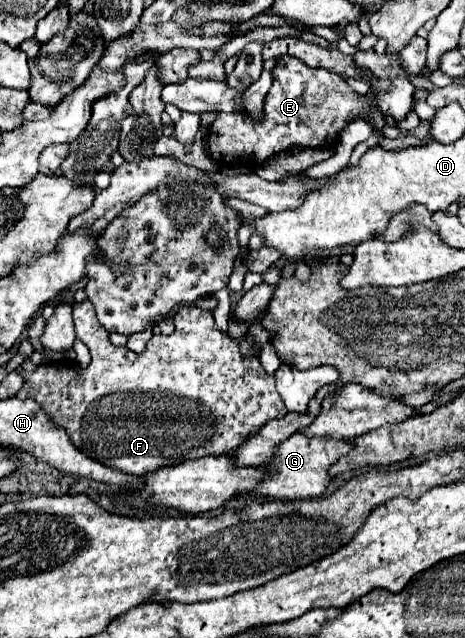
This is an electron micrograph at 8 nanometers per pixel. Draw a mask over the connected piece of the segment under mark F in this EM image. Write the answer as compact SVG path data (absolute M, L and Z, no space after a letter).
M184 306L176 312L174 324L176 330L170 336L154 334L148 340L144 354L112 346L110 366L106 360L94 360L86 370L76 364L50 362L46 366L38 366L34 372L24 372L24 386L16 396L38 402L50 420L64 428L72 444L88 458L132 476L142 476L150 470L196 460L208 454L226 454L248 434L258 432L266 420L280 418L288 412L274 386L274 376L266 374L258 356L244 358L240 354L240 340L232 340L228 334L220 332L210 310Z

